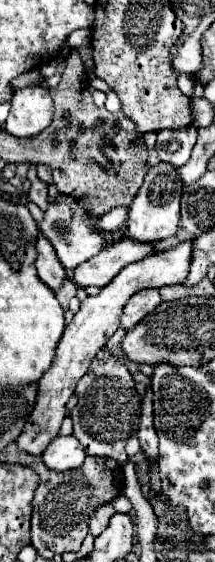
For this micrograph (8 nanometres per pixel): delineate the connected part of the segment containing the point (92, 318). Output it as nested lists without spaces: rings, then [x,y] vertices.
[[[182,242],[176,248],[156,252],[144,260],[138,260],[138,262],[126,266],[110,284],[106,284],[100,290],[100,294],[88,296],[86,300],[80,302],[80,310],[76,312],[74,320],[66,326],[66,330],[56,346],[56,356],[52,360],[52,366],[48,368],[48,372],[44,372],[44,376],[38,382],[40,386],[38,386],[36,406],[28,418],[28,424],[24,426],[22,434],[16,440],[16,444],[24,452],[40,456],[44,452],[44,448],[58,436],[60,424],[66,416],[66,402],[74,394],[76,382],[88,372],[94,356],[104,348],[104,344],[110,340],[110,336],[120,328],[122,308],[130,300],[130,296],[140,290],[146,290],[146,288],[182,284],[190,270],[190,256],[192,256],[192,242]]]

